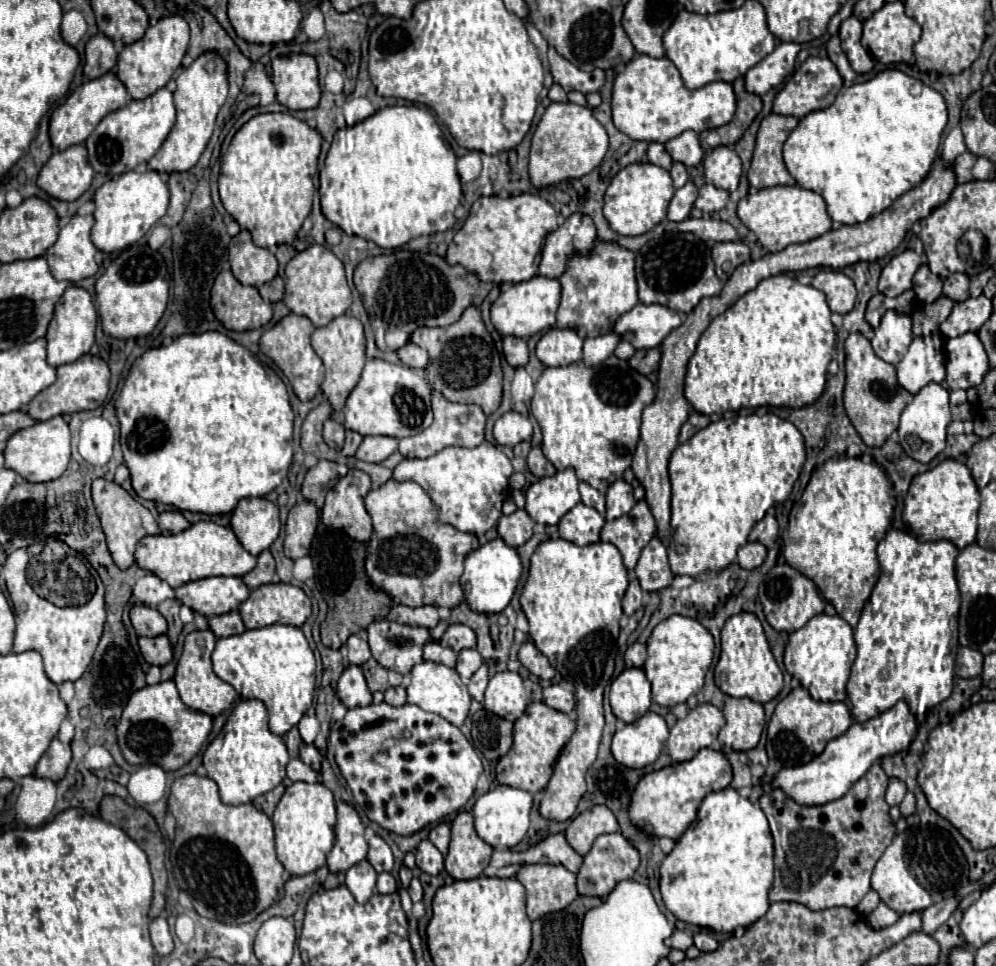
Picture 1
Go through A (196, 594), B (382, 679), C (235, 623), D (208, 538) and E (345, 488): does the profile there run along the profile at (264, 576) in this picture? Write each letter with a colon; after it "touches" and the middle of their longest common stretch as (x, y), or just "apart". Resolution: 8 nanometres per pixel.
A: touches (245, 583)
B: apart
C: apart
D: touches (252, 568)
E: apart

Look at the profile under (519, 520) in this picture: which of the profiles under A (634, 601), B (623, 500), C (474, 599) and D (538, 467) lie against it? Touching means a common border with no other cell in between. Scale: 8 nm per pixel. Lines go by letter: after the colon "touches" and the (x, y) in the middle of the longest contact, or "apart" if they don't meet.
A: apart
B: apart
C: touches (506, 543)
D: apart

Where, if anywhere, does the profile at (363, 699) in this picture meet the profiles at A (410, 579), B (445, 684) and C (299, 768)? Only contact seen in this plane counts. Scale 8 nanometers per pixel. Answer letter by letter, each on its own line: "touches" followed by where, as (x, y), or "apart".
A: apart
B: apart
C: apart

